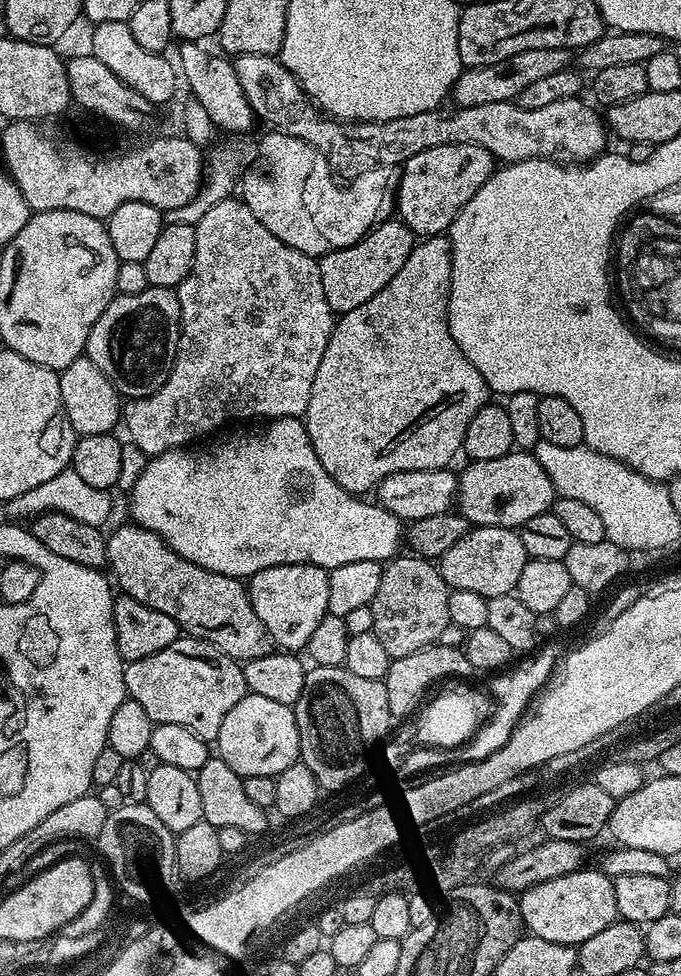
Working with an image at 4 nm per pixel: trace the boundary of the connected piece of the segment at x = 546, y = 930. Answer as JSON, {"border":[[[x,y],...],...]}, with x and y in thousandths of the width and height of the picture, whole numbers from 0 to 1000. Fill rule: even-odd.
{"border":[[[858,887],[850,892],[828,895],[811,903],[781,907],[762,915],[764,935],[769,950],[780,958],[802,961],[802,965],[850,969],[878,953],[890,953],[907,941],[902,924],[900,899]]]}

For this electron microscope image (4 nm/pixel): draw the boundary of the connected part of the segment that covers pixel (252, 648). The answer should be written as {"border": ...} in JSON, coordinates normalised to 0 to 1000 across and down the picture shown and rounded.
{"border":[[[186,535],[178,541],[157,546],[162,590],[184,611],[220,621],[256,633],[266,649],[313,660],[339,676],[363,678],[385,674],[401,667],[402,657],[391,641],[373,629],[373,621],[364,617],[357,593],[332,588],[314,588],[273,572],[267,572],[232,547],[207,541],[198,535]]]}

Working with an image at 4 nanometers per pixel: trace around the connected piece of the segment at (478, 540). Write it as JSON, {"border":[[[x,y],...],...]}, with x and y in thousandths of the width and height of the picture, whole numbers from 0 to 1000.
{"border":[[[699,539],[673,555],[667,555],[661,564],[655,564],[655,568],[643,575],[643,581],[659,603],[696,605],[696,609],[708,609],[718,615],[756,608],[761,591],[767,589],[767,580],[772,580],[775,573],[762,544]]]}

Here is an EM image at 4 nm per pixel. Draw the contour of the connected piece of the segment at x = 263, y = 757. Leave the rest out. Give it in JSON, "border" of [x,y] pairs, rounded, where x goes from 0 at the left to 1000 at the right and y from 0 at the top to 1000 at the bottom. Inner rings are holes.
{"border":[[[358,713],[326,740],[314,759],[322,778],[338,785],[351,795],[402,795],[420,785],[441,779],[441,761],[438,760],[438,740],[430,722],[401,719],[396,715]]]}

